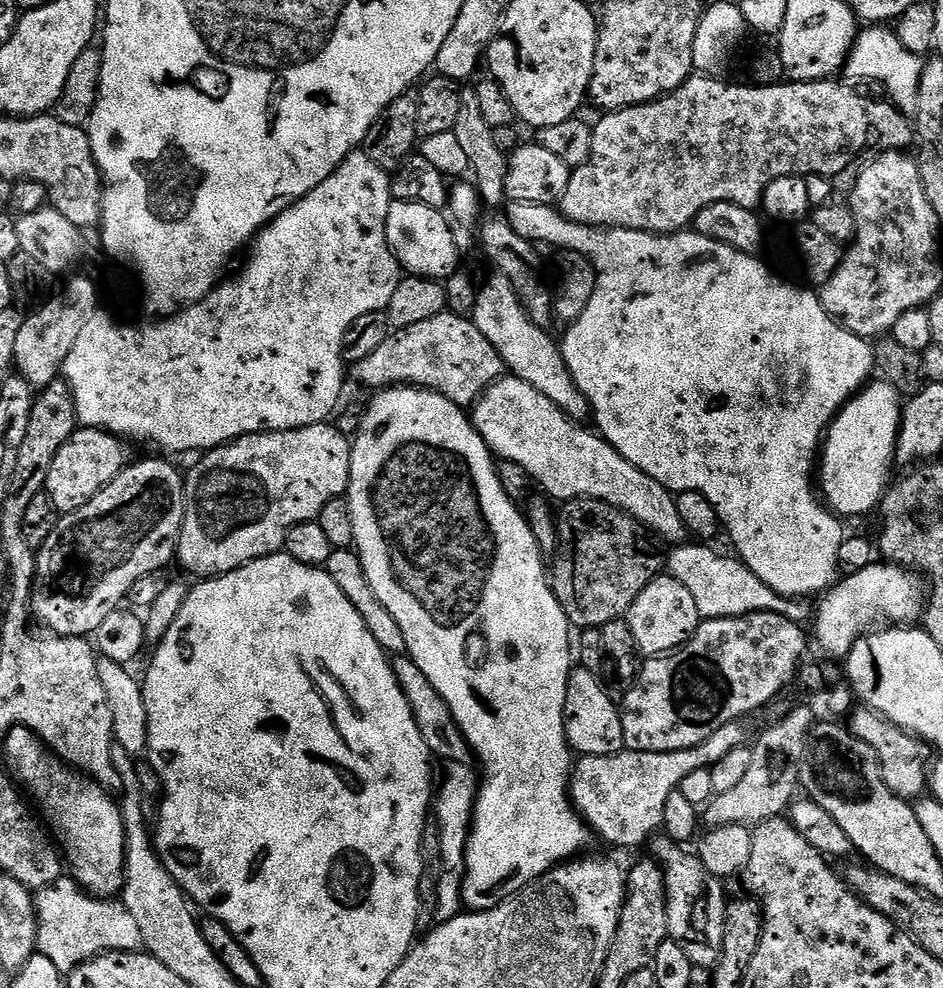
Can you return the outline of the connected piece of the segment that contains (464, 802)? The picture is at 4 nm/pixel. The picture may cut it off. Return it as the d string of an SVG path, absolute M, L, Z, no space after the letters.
M448 764L444 781L439 781L434 796L434 821L440 827L442 878L438 882L436 920L441 924L461 915L464 903L464 859L468 856L468 836L472 832L472 816L476 813L478 776L466 764Z

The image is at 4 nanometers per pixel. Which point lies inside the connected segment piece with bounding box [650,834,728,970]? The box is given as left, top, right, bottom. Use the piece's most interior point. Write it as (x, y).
(696, 905)

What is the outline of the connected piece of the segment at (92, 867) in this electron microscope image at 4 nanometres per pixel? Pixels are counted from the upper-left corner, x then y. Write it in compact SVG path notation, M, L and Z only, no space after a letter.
M29 728L9 730L2 748L13 781L36 799L35 807L38 812L40 807L39 815L58 841L77 885L90 896L115 897L124 886L124 828L119 803L112 798L100 800L101 789L73 771Z

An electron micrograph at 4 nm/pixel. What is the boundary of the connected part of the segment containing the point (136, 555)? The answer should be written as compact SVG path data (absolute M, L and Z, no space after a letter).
M160 459L164 460L140 460L137 464L135 461L131 466L125 468L123 472L118 474L118 478L114 478L114 482L110 482L110 486L106 486L97 496L90 498L90 502L86 502L86 506L82 506L82 510L74 510L74 514L69 516L60 516L54 526L54 534L50 534L50 538L46 538L43 546L35 549L36 576L32 580L30 612L35 623L41 624L41 626L39 625L41 629L60 638L91 637L98 630L98 626L102 626L102 622L106 622L106 618L110 618L110 614L117 611L127 601L130 586L134 586L134 582L138 582L138 578L157 575L161 571L159 568L164 568L168 563L173 563L176 560L176 547L180 545L180 531L184 521L185 477L168 461L171 459Z

